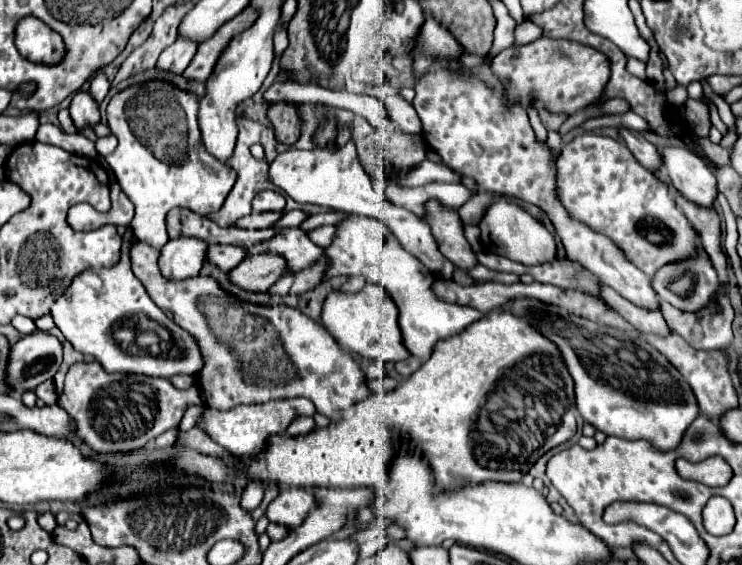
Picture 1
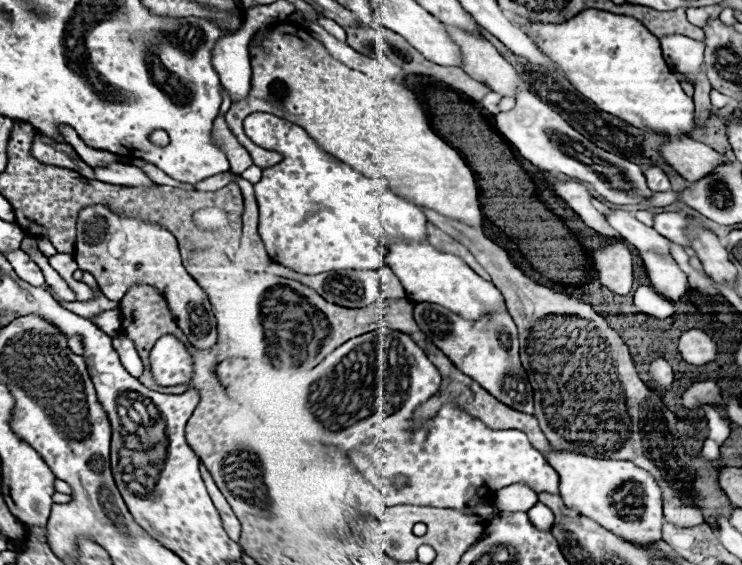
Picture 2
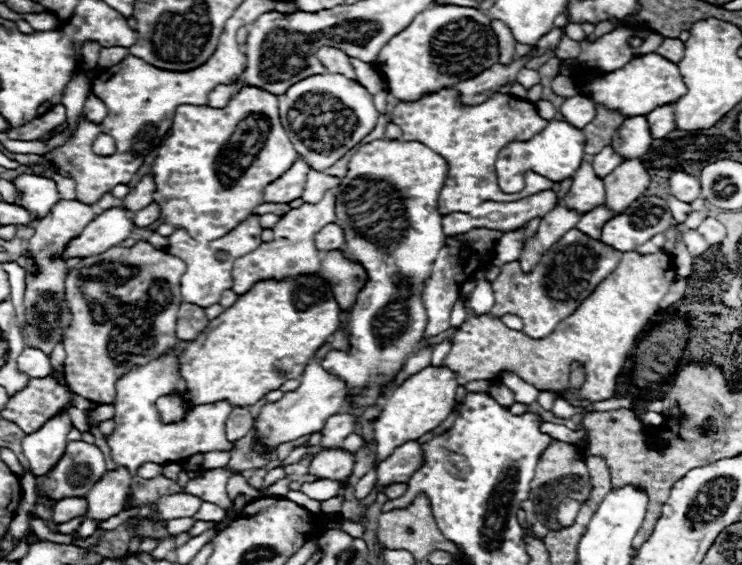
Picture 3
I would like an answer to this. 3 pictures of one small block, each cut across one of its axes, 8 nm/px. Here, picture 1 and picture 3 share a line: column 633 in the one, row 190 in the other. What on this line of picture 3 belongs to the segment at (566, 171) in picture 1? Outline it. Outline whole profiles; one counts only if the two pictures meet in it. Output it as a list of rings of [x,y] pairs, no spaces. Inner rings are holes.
[[[242,86],[238,90],[238,94],[234,94],[228,104],[224,108],[210,108],[210,106],[192,106],[192,104],[182,104],[176,108],[176,114],[174,114],[174,122],[172,122],[172,128],[168,132],[168,136],[164,138],[164,142],[158,146],[158,156],[154,158],[154,164],[152,164],[152,178],[154,178],[154,186],[156,186],[156,192],[154,192],[154,202],[160,206],[160,218],[166,222],[166,224],[174,224],[176,228],[184,228],[192,238],[198,238],[198,240],[216,240],[220,236],[224,236],[226,232],[230,232],[236,224],[240,224],[246,216],[252,214],[252,210],[262,204],[260,196],[264,192],[264,184],[270,184],[272,180],[276,180],[276,176],[282,176],[294,162],[296,162],[296,150],[292,148],[292,142],[288,138],[288,134],[284,132],[282,124],[280,124],[280,116],[278,116],[278,96],[276,94],[270,94],[262,88],[256,88],[256,86]]]

